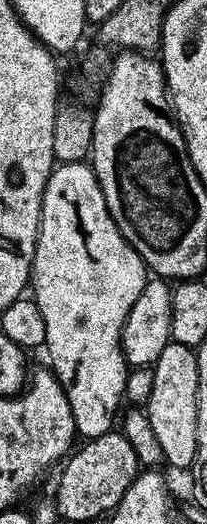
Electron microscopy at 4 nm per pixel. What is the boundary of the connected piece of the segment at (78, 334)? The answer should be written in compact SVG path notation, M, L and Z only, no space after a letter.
M86 162L59 163L52 170L51 176L48 177L45 185L41 217L39 218L39 240L35 246L35 259L31 263L30 282L33 284L33 291L35 287L35 292L33 292L35 304L41 309L41 317L45 317L45 337L47 338L45 352L47 351L48 357L51 358L50 370L54 371L56 377L59 378L65 397L69 397L69 407L73 409L76 432L84 440L101 437L105 432L116 426L117 417L115 421L115 414L119 411L119 402L121 404L124 402L124 391L129 372L127 360L123 358L123 326L129 317L129 309L133 309L137 297L141 297L148 278L147 264L125 241L125 237L121 237L121 233L105 205L105 193L101 193L101 185L97 181L95 171Z

